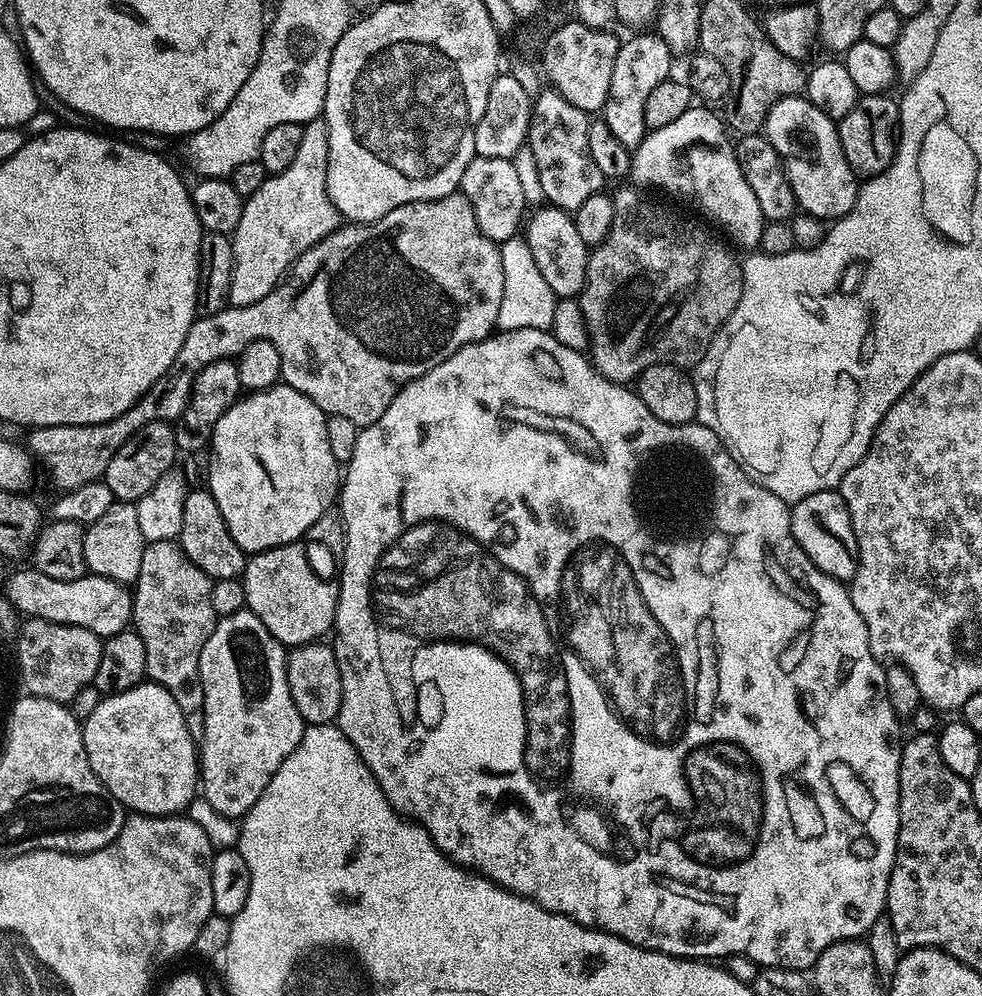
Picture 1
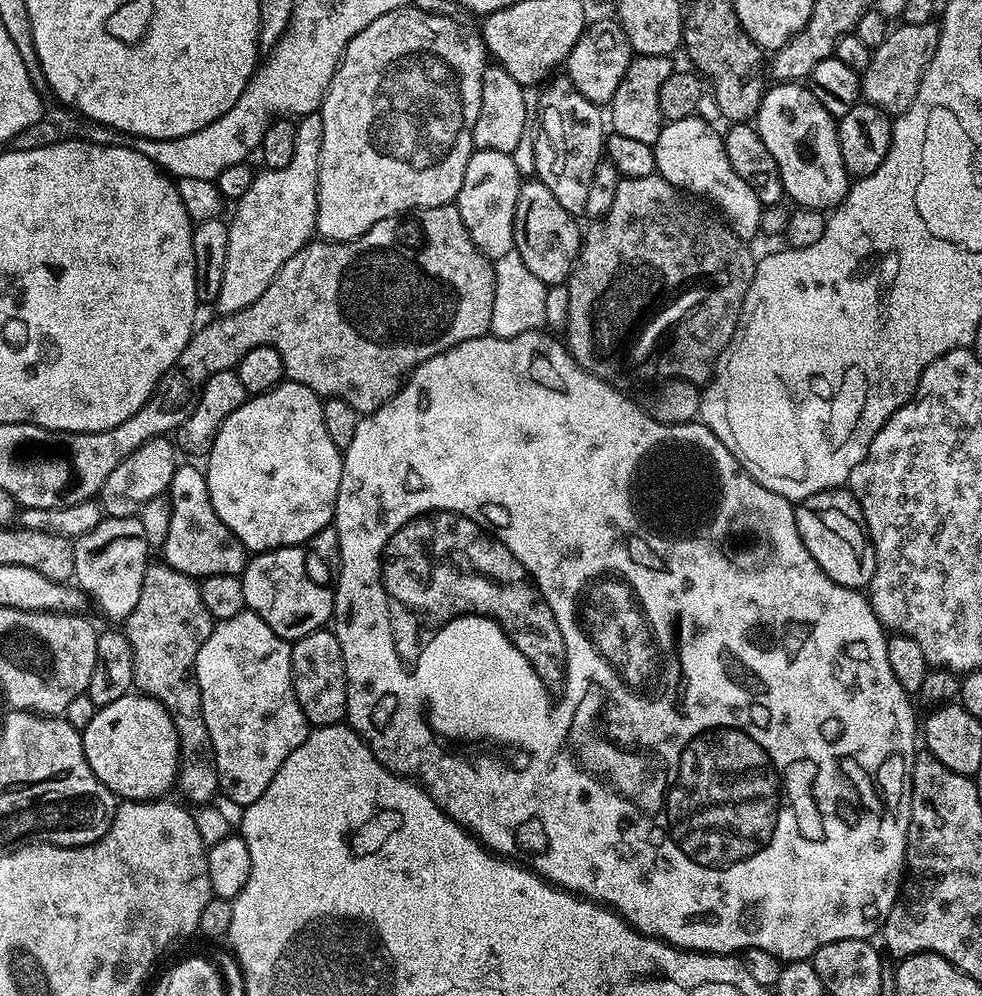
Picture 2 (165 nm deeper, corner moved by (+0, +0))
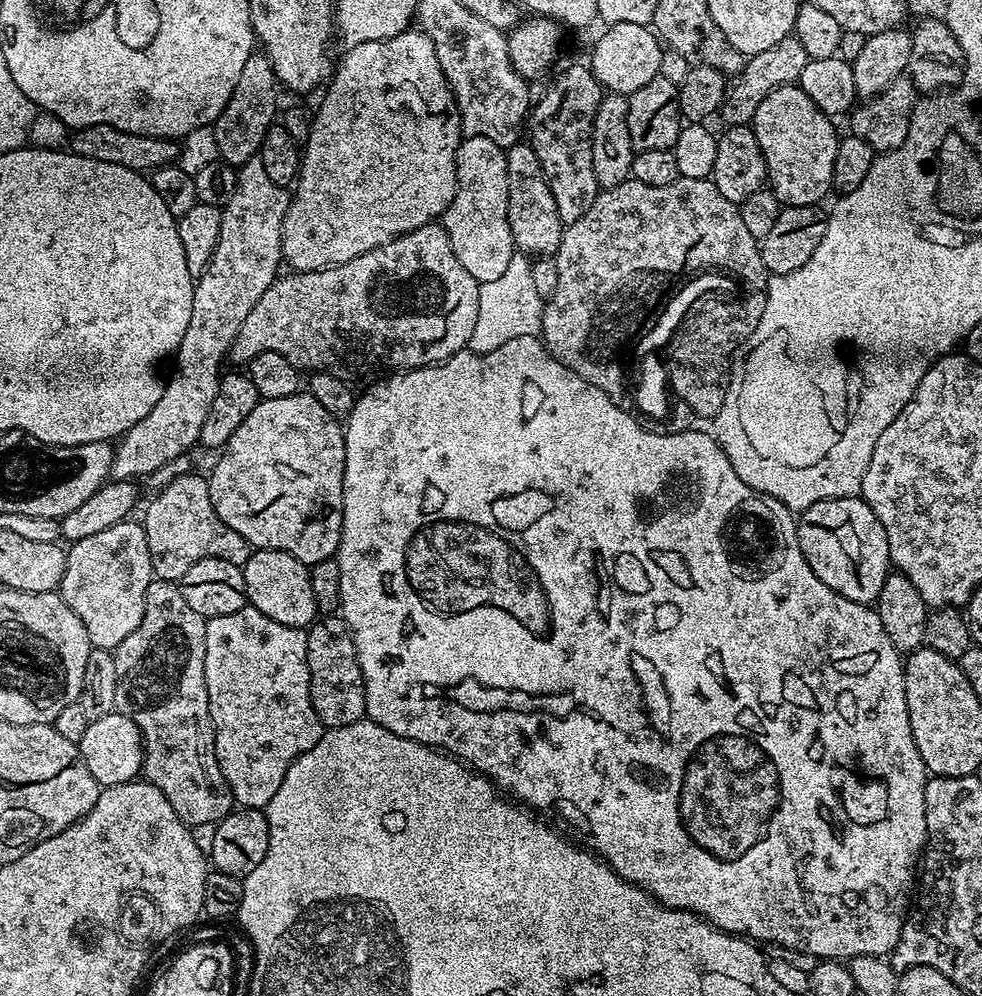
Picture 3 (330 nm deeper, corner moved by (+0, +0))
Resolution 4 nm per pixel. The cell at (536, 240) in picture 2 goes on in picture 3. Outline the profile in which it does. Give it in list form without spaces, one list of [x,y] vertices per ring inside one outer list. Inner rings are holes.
[[[528,142],[512,144],[505,151],[504,157],[508,183],[508,221],[513,245],[532,258],[551,257],[562,242],[566,225],[558,214],[554,194],[550,194],[542,162],[538,162],[538,154],[534,154],[532,145]]]

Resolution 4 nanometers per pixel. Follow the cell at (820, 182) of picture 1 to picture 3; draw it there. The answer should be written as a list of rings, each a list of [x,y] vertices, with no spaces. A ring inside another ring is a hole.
[[[796,84],[776,88],[758,106],[750,125],[768,163],[770,187],[784,206],[819,205],[832,188],[834,154],[838,143],[833,121]]]

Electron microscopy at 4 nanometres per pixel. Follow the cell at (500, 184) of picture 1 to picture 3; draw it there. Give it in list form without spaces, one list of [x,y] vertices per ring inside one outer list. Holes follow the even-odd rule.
[[[464,136],[456,152],[456,193],[442,217],[442,226],[462,266],[480,285],[494,282],[510,266],[514,245],[508,221],[505,149],[485,136]]]

